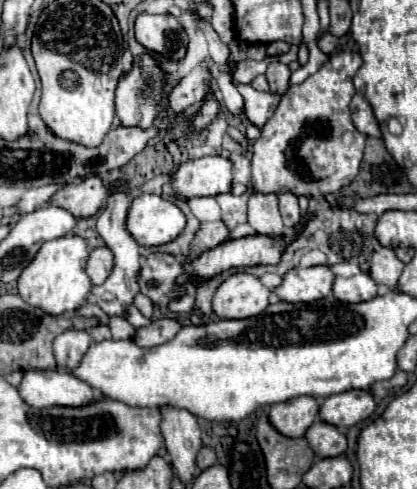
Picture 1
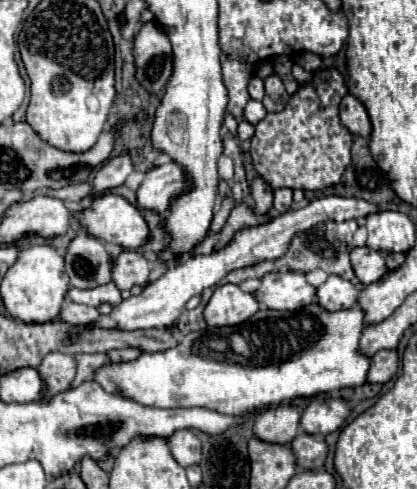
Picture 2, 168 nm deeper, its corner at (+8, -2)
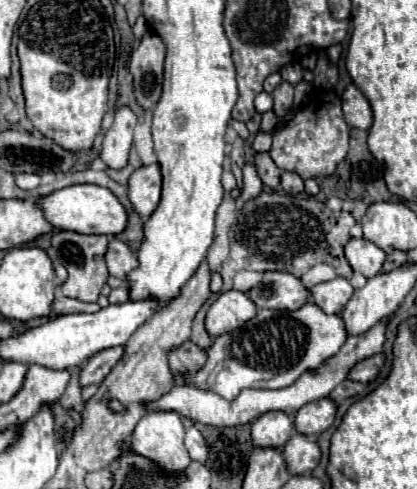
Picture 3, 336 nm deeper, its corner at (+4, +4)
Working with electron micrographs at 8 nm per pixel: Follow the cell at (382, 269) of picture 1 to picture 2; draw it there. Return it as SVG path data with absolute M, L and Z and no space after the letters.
M354 247L350 251L350 263L352 269L362 285L370 285L386 275L386 263L382 253L370 249L370 247Z

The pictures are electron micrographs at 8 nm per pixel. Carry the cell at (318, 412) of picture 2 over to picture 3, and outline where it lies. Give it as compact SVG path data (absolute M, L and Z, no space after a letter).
M330 397L316 399L312 403L306 403L294 417L294 425L298 433L304 435L318 435L332 427L336 419L336 403Z

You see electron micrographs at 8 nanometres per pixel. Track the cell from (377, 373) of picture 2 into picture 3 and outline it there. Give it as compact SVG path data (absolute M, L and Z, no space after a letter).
M378 353L378 355L372 355L364 361L360 361L356 365L356 369L352 369L352 373L348 375L348 379L354 379L354 381L362 381L362 383L370 383L378 377L382 365L384 365L384 353Z

